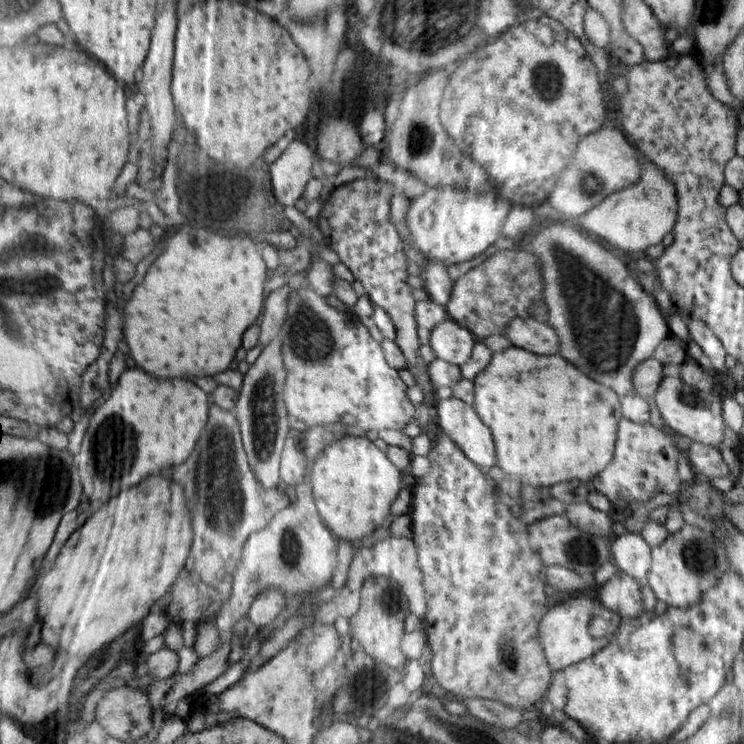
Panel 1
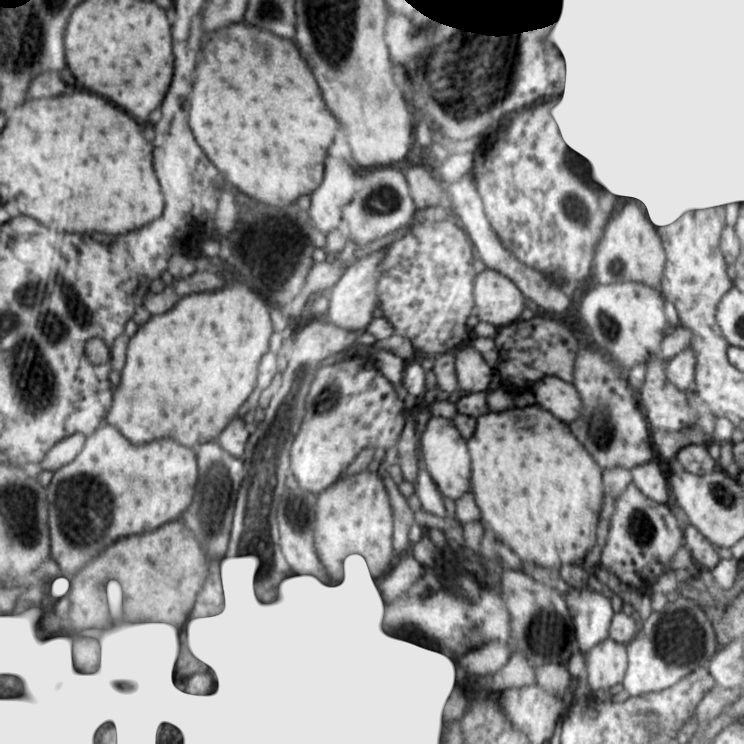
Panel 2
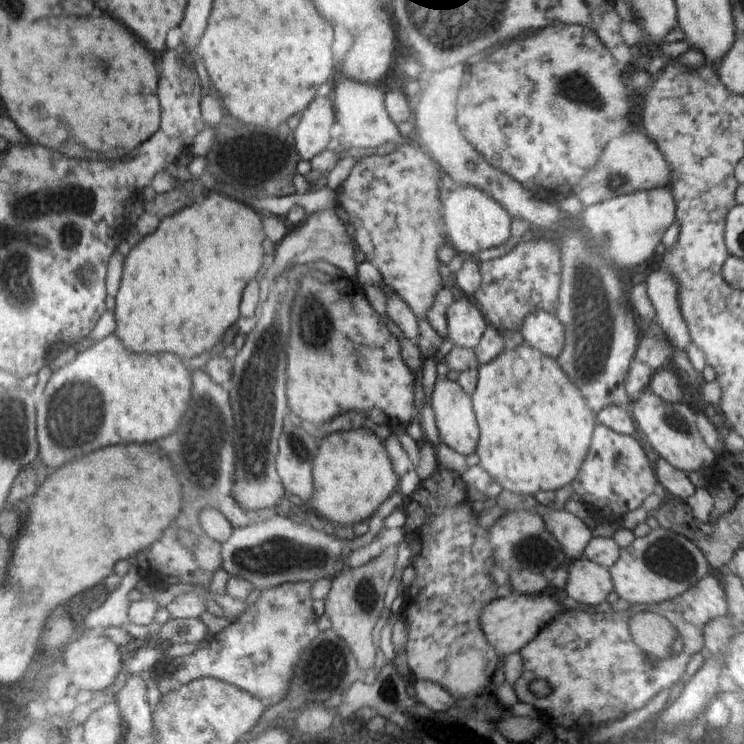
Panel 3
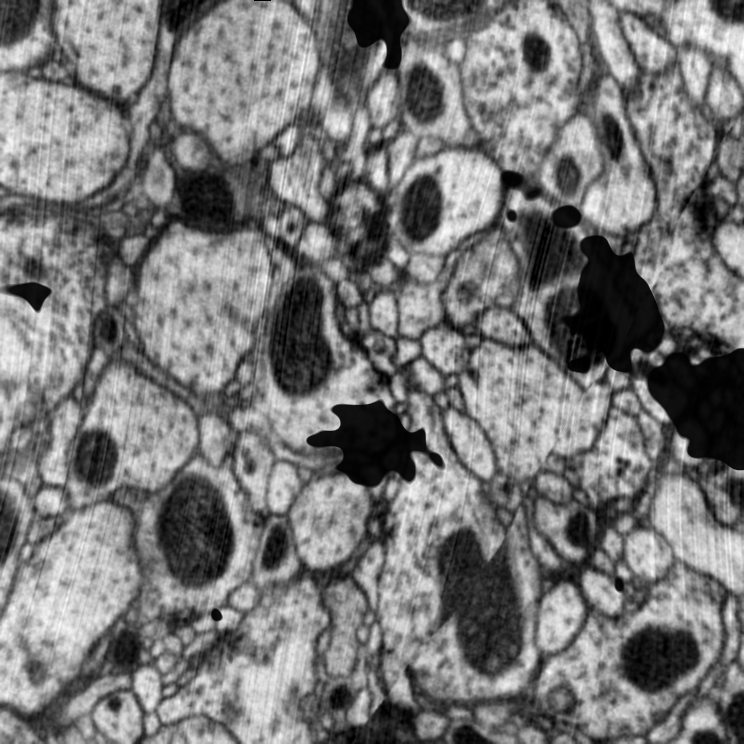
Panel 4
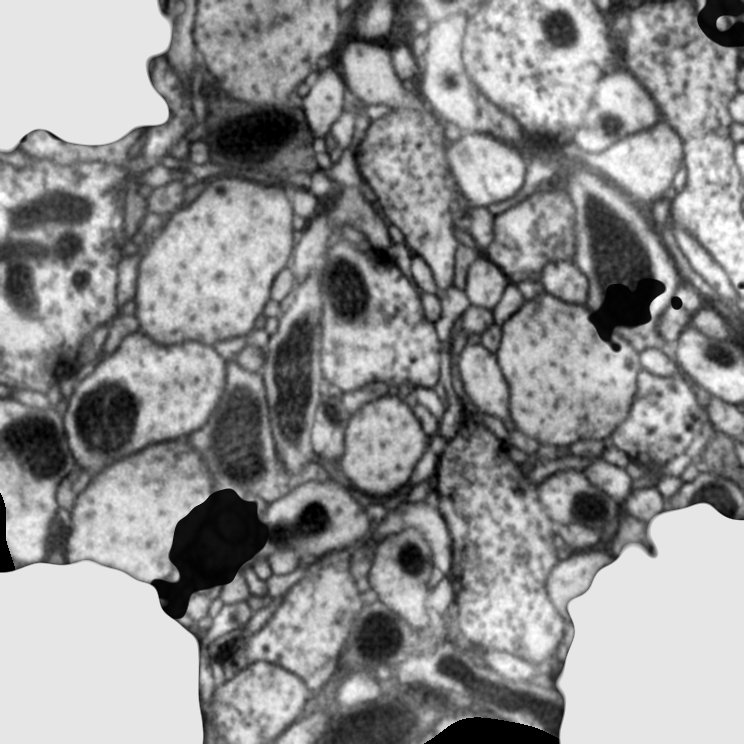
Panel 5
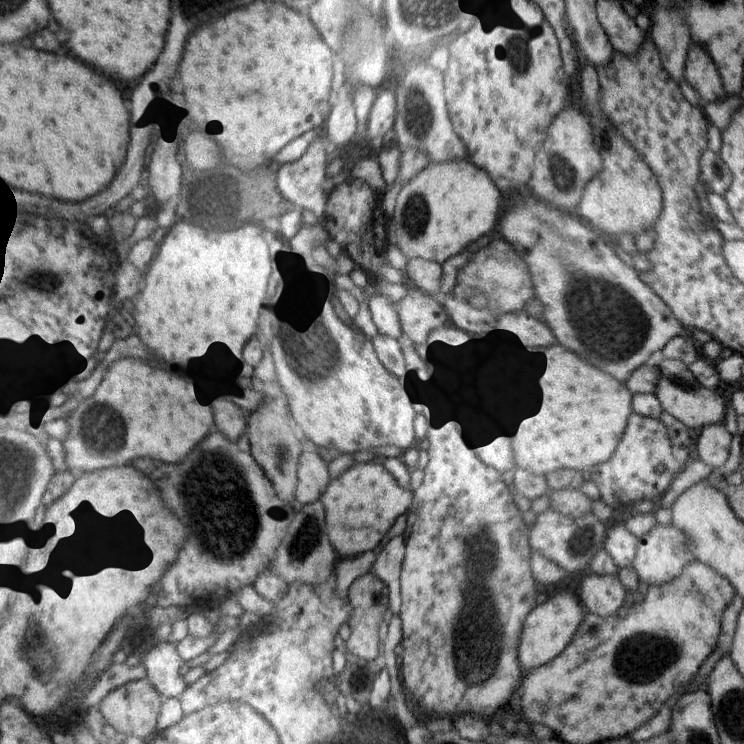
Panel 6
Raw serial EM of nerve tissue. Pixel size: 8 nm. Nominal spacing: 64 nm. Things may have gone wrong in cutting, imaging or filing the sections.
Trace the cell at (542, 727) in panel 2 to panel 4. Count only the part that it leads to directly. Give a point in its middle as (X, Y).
(564, 610)

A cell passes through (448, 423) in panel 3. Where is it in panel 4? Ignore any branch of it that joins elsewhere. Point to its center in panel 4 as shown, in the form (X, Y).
(474, 447)

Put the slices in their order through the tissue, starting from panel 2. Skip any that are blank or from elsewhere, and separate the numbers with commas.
2, 3, 5, 1, 6, 4

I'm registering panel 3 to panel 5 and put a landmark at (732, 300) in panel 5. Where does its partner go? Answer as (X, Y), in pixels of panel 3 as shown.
(690, 361)

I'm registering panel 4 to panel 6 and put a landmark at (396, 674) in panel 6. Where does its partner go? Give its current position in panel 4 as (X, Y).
(381, 688)

